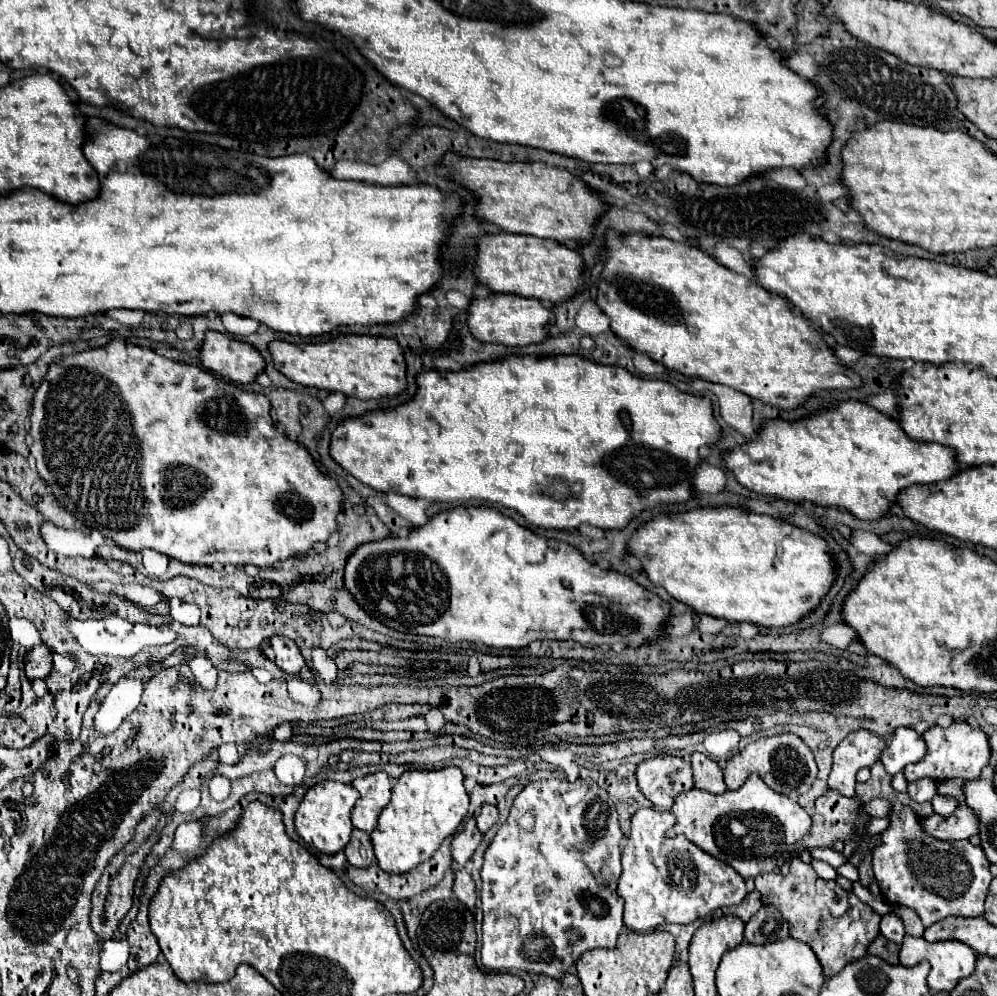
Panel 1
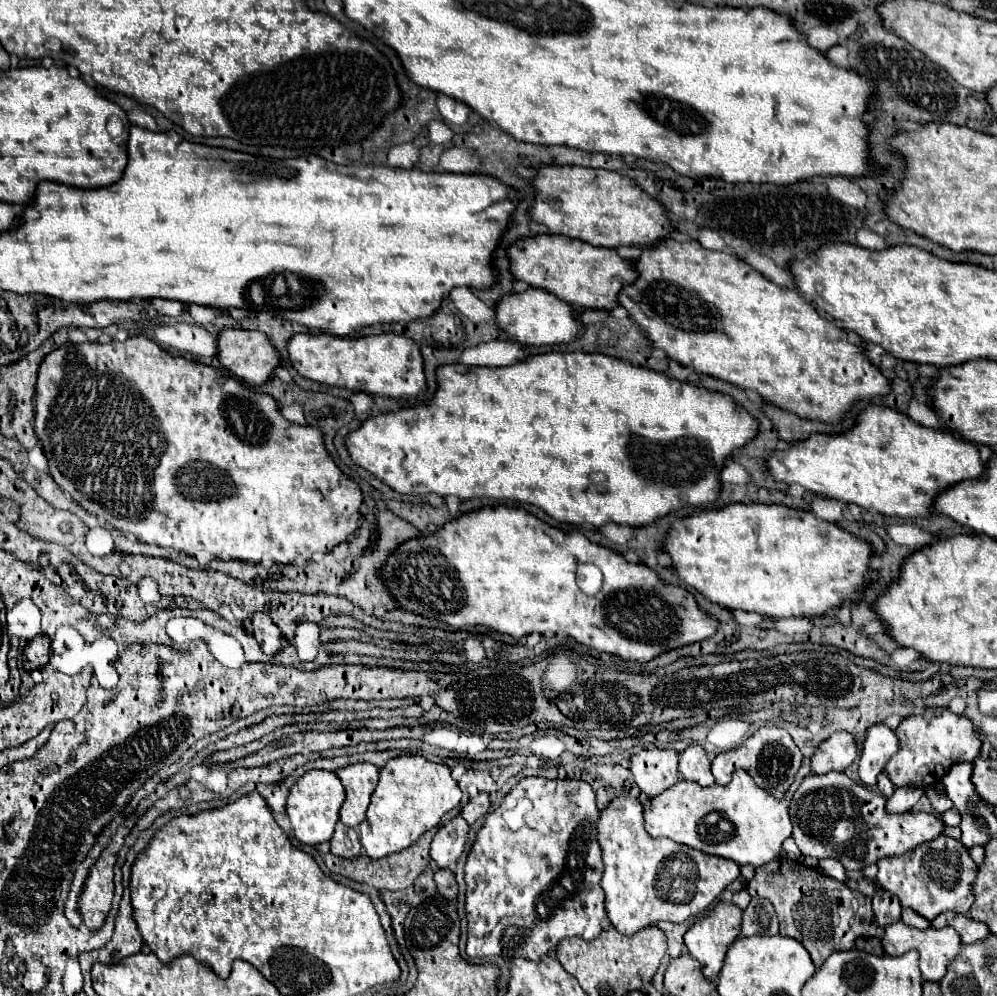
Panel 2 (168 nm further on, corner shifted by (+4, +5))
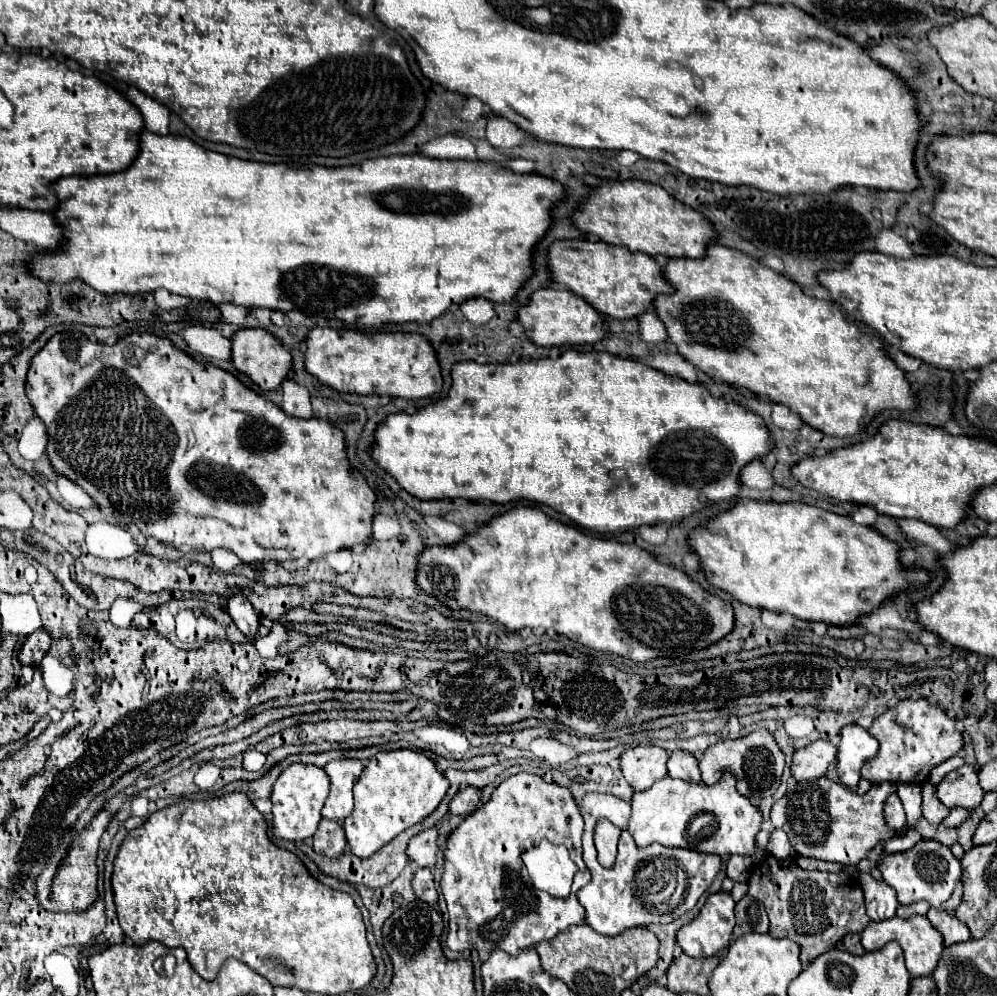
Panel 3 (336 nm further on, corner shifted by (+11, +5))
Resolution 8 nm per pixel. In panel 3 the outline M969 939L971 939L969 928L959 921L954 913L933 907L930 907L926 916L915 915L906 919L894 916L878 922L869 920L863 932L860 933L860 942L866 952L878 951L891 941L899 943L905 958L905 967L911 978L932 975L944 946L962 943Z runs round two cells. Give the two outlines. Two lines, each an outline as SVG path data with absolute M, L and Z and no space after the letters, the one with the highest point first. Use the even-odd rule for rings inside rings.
M930 907L926 914L933 928L942 935L943 946L962 943L971 939L969 928L952 912Z
M915 915L906 919L894 916L878 922L869 920L863 932L860 933L860 942L866 952L878 951L891 941L901 946L905 967L911 978L932 975L944 949L941 933L933 928L927 916Z

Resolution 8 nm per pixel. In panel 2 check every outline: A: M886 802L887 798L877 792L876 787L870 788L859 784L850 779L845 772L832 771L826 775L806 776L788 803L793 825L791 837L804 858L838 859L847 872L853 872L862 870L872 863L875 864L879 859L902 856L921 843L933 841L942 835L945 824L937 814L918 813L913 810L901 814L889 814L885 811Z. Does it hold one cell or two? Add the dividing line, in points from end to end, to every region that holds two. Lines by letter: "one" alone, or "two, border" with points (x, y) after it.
A: one

